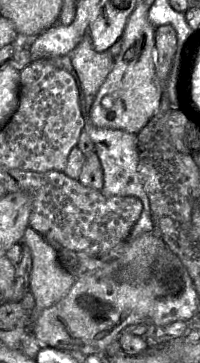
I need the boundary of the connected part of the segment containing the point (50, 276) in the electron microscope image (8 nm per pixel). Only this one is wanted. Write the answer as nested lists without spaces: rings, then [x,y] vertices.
[[[26,227],[21,242],[25,244],[32,259],[32,269],[30,275],[29,290],[35,298],[34,318],[44,309],[63,298],[75,282],[76,277],[68,272],[58,259],[58,252],[32,227]]]

